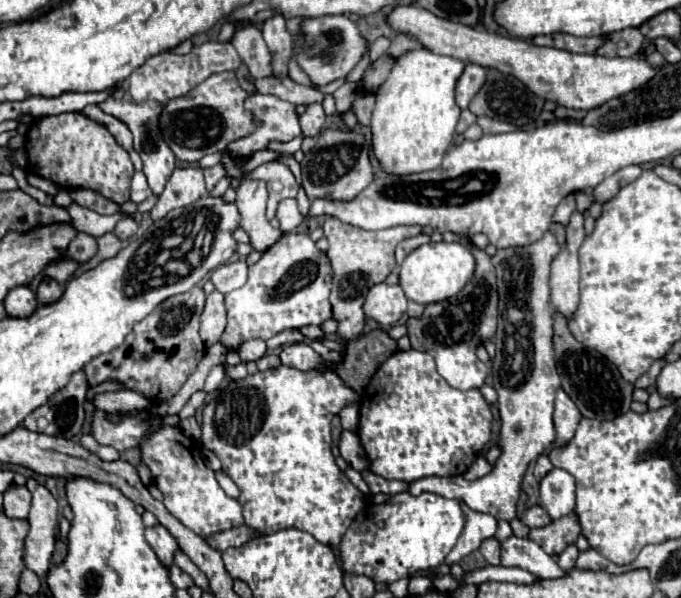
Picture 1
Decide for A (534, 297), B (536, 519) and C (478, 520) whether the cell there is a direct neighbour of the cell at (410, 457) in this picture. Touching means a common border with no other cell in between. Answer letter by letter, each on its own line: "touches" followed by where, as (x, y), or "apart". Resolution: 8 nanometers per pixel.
A: touches (436, 476)
B: apart
C: apart

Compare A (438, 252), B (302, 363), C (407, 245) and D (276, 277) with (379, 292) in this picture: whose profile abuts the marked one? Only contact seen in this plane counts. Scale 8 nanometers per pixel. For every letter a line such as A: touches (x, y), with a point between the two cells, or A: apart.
A: touches (403, 292)
B: apart
C: apart
D: apart

